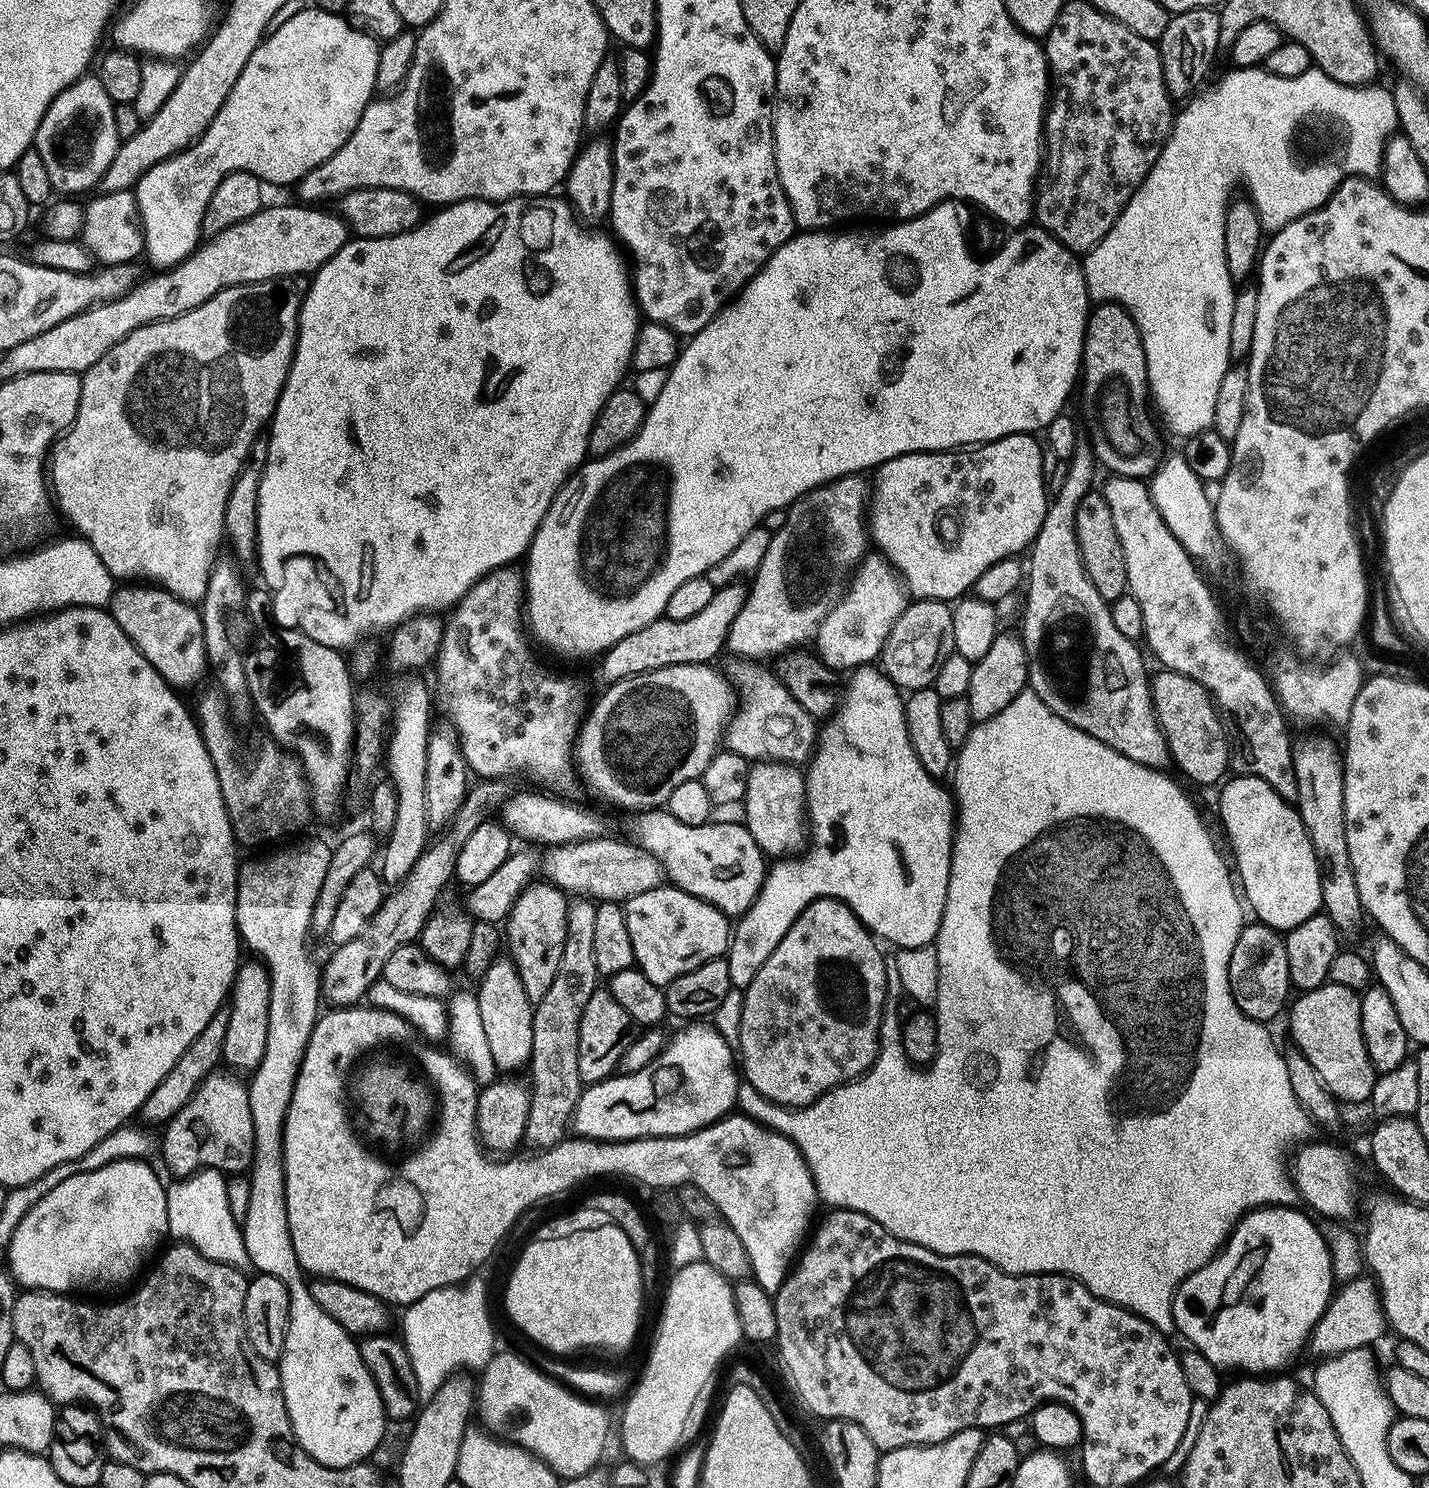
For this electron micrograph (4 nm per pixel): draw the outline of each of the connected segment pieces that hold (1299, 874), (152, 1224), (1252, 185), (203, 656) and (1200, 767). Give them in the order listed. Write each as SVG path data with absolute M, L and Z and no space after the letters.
M1233 775L1223 781L1220 792L1220 820L1224 823L1226 842L1234 850L1238 862L1238 874L1242 874L1242 886L1246 886L1246 898L1250 898L1255 919L1259 923L1275 928L1284 934L1288 929L1306 922L1316 912L1321 911L1322 890L1320 889L1320 867L1310 846L1306 826L1302 826L1299 812L1289 801L1283 800L1266 782L1257 776Z
M140 1158L134 1160L115 1160L106 1166L102 1166L98 1170L90 1170L89 1172L73 1171L71 1173L72 1176L66 1177L65 1180L62 1180L62 1178L57 1179L54 1190L47 1192L47 1194L20 1219L12 1235L12 1240L6 1249L6 1255L8 1255L6 1267L8 1271L11 1272L12 1279L16 1281L17 1285L24 1290L68 1294L76 1290L72 1288L78 1287L79 1284L84 1288L112 1288L115 1284L126 1283L127 1280L134 1279L133 1281L135 1281L137 1277L141 1275L140 1267L142 1267L148 1259L150 1259L149 1261L153 1259L152 1251L154 1251L156 1247L159 1249L161 1245L165 1243L165 1241L163 1242L164 1238L166 1239L169 1235L165 1181L160 1181L159 1178L156 1177L155 1170L152 1169L150 1165L144 1163L148 1162Z
M1257 66L1257 67L1255 67L1255 68L1236 68L1236 69L1235 69L1235 70L1231 70L1231 71L1232 71L1232 72L1228 72L1228 73L1226 73L1226 74L1225 74L1225 76L1224 76L1224 77L1222 77L1222 78L1221 78L1221 80L1220 80L1220 84L1216 84L1216 85L1214 85L1214 86L1213 86L1213 88L1212 88L1212 89L1210 89L1210 90L1209 90L1209 92L1204 92L1204 91L1201 91L1201 92L1200 92L1200 93L1199 93L1199 94L1196 94L1196 95L1193 95L1193 96L1192 96L1192 97L1191 97L1191 99L1189 99L1189 100L1188 100L1188 101L1187 101L1187 103L1185 103L1185 104L1188 104L1188 103L1189 103L1189 104L1188 104L1188 105L1186 105L1186 106L1185 106L1185 108L1184 108L1184 109L1182 109L1182 110L1181 110L1181 112L1180 112L1180 109L1179 109L1179 111L1177 111L1177 112L1176 112L1176 113L1175 113L1175 116L1174 116L1174 119L1173 119L1173 121L1172 121L1172 133L1171 133L1171 134L1169 134L1169 136L1168 136L1168 140L1167 140L1167 141L1166 141L1166 142L1165 142L1165 144L1164 144L1164 149L1163 149L1163 150L1161 150L1161 151L1160 151L1160 153L1159 153L1159 154L1158 154L1158 158L1157 158L1157 159L1156 159L1156 161L1155 161L1155 162L1154 162L1154 166L1153 166L1153 167L1152 167L1152 169L1151 169L1151 170L1149 170L1149 172L1148 172L1148 173L1147 173L1147 174L1146 174L1146 178L1145 178L1145 179L1144 179L1144 181L1143 181L1143 182L1142 182L1142 186L1138 186L1138 190L1137 190L1137 191L1136 191L1136 193L1134 193L1134 195L1133 195L1133 196L1132 196L1132 197L1131 197L1131 198L1130 198L1130 202L1129 202L1129 203L1128 203L1128 205L1127 205L1127 206L1125 206L1125 207L1124 207L1124 209L1123 209L1123 210L1122 210L1122 214L1121 214L1121 215L1120 215L1120 216L1119 216L1119 217L1118 217L1118 218L1117 218L1117 220L1116 220L1116 221L1115 221L1115 222L1114 222L1114 226L1113 226L1113 227L1112 227L1112 229L1111 229L1111 230L1109 230L1109 232L1108 232L1108 233L1107 233L1107 234L1106 234L1106 238L1102 238L1102 242L1098 242L1098 243L1097 243L1097 244L1095 244L1095 245L1094 245L1094 246L1093 246L1093 248L1091 248L1091 250L1089 250L1089 252L1088 252L1088 253L1086 253L1086 255L1085 255L1085 256L1084 256L1084 257L1083 257L1083 260L1082 260L1082 263L1083 263L1083 265L1084 265L1084 277L1085 277L1085 278L1086 278L1086 286L1087 286L1087 287L1088 287L1088 294L1089 294L1089 297L1091 297L1091 299L1092 299L1092 300L1093 300L1093 301L1096 301L1096 302L1115 302L1115 303L1118 303L1118 304L1121 304L1121 305L1122 305L1122 306L1123 306L1123 308L1124 308L1124 309L1126 309L1126 311L1127 311L1127 312L1129 312L1129 313L1130 313L1130 314L1131 314L1131 316L1132 316L1132 317L1133 317L1133 318L1134 318L1134 322L1135 322L1135 323L1136 323L1136 325L1137 325L1137 326L1138 326L1138 330L1139 330L1139 331L1140 331L1140 337L1141 337L1141 338L1142 338L1142 346L1143 346L1143 347L1144 347L1144 353L1145 353L1145 354L1146 354L1146 370L1147 370L1147 371L1148 371L1148 386L1149 386L1149 389L1150 389L1150 396L1151 396L1151 399L1152 399L1152 400L1153 400L1153 401L1154 401L1154 404L1155 404L1155 407L1156 407L1156 408L1157 408L1157 409L1158 409L1158 412L1159 412L1159 408L1158 408L1158 407L1160 407L1160 412L1161 412L1161 414L1162 414L1162 415L1164 415L1164 420L1165 420L1165 422L1166 422L1166 423L1168 423L1168 428L1169 428L1169 430L1170 430L1170 431L1172 431L1172 432L1173 432L1173 434L1174 434L1174 435L1176 435L1176 436L1180 436L1180 437L1179 437L1179 438L1187 438L1187 437L1189 437L1189 436L1192 436L1192 435L1196 435L1196 434L1198 434L1198 433L1199 433L1199 432L1200 432L1200 431L1206 431L1206 430L1208 430L1208 429L1211 429L1211 428L1212 428L1212 419L1213 419L1213 418L1214 418L1214 402L1218 402L1218 386L1222 386L1222 378L1223 378L1223 377L1224 377L1224 375L1225 375L1225 374L1226 374L1226 373L1228 373L1228 370L1229 370L1229 367L1230 367L1230 361L1231 361L1231 360L1232 360L1232 355L1231 355L1231 354L1230 354L1230 314L1231 314L1231 313L1232 313L1232 311L1233 311L1233 310L1234 310L1234 302L1235 302L1235 301L1236 301L1236 294L1237 294L1237 289L1236 289L1236 288L1235 288L1235 287L1234 287L1234 281L1233 281L1233 280L1232 280L1232 279L1231 279L1231 278L1230 278L1230 274L1229 274L1229 273L1228 273L1228 267L1227 267L1227 266L1226 266L1226 250L1225 250L1225 249L1224 249L1224 215L1225 215L1225 214L1226 214L1226 210L1227 210L1227 209L1228 209L1228 206L1229 206L1229 203L1230 203L1230 201L1231 201L1231 200L1232 200L1232 199L1233 199L1233 196L1234 196L1234 193L1232 193L1232 191L1234 191L1234 190L1235 190L1235 188L1236 188L1236 183L1238 183L1238 182L1239 182L1239 180L1241 180L1241 182L1242 182L1242 183L1244 183L1244 184L1245 184L1245 186L1246 186L1246 187L1248 187L1248 192L1246 192L1246 196L1247 196L1247 199L1249 199L1249 200L1251 200L1251 202L1252 202L1252 204L1253 204L1253 205L1254 205L1254 207L1255 207L1255 208L1256 208L1256 209L1257 209L1257 210L1258 210L1258 218L1259 218L1259 219L1260 219L1260 221L1261 221L1261 222L1262 222L1262 226L1263 226L1263 227L1264 227L1264 231L1265 231L1265 233L1268 233L1268 234L1271 234L1271 233L1273 233L1273 232L1276 232L1276 231L1278 231L1278 229L1280 229L1280 228L1284 228L1284 227L1286 227L1286 226L1287 226L1287 225L1288 225L1288 224L1289 224L1289 223L1290 223L1290 222L1294 222L1294 221L1295 221L1295 220L1297 220L1297 219L1298 219L1298 218L1299 218L1299 217L1300 217L1300 216L1304 216L1304 215L1305 215L1305 214L1307 214L1307 213L1308 213L1308 212L1312 212L1312 211L1314 211L1314 210L1315 210L1315 209L1316 209L1316 208L1321 208L1321 206L1322 206L1322 205L1323 205L1323 204L1324 204L1324 203L1325 203L1325 202L1326 202L1326 201L1328 201L1328 200L1329 200L1329 198L1331 198L1331 197L1332 197L1332 191L1334 191L1334 190L1335 190L1335 188L1337 188L1337 187L1338 187L1338 185L1339 185L1339 184L1340 184L1340 183L1342 183L1342 181L1344 181L1344 180L1346 180L1346 179L1348 179L1348 177L1349 177L1349 176L1363 176L1363 177L1365 177L1365 178L1376 178L1376 177L1379 177L1379 175L1380 175L1380 170L1381 170L1381 168L1383 168L1383 167L1384 167L1384 153L1385 153L1385 151L1386 151L1386 141L1387 141L1387 140L1388 140L1388 139L1389 139L1389 137L1391 137L1391 136L1392 136L1392 135L1393 135L1393 133L1395 133L1395 132L1396 132L1396 131L1397 131L1397 128L1398 128L1398 125L1397 125L1397 120L1396 120L1396 114L1395 114L1395 106L1394 106L1394 98L1393 98L1393 97L1392 97L1392 93L1391 93L1391 91L1389 91L1389 89L1388 89L1388 88L1387 88L1387 87L1385 87L1385 89L1384 89L1384 88L1376 88L1376 87L1377 87L1377 86L1353 86L1353 85L1351 85L1351 84L1343 84L1343 83L1342 83L1342 82L1338 82L1338 81L1337 81L1337 80L1335 80L1335 79L1334 79L1334 78L1330 78L1330 77L1329 77L1329 76L1328 76L1328 75L1327 75L1327 74L1326 74L1326 73L1324 73L1324 71L1323 71L1323 70L1321 70L1321 68L1317 68L1317 67L1315 67L1315 66L1313 66L1313 67L1310 67L1310 68L1308 68L1308 69L1307 69L1307 70L1306 70L1306 74L1298 74L1298 78L1278 78L1278 74L1274 74L1274 73L1273 73L1273 72L1270 72L1270 71L1268 71L1268 69L1267 69L1267 68L1265 68L1265 67L1263 67L1263 66Z
M120 586L112 593L110 611L114 622L134 642L137 650L158 670L173 690L192 688L209 674L208 647L204 637L204 617L195 603L178 598L159 586Z
M1160 670L1157 676L1155 673L1151 677L1150 683L1152 686L1152 705L1172 755L1171 763L1173 765L1177 764L1181 772L1196 784L1217 783L1216 785L1219 785L1225 779L1230 768L1230 732L1222 719L1220 709L1212 701L1211 694L1198 682L1194 682L1194 678L1167 670Z

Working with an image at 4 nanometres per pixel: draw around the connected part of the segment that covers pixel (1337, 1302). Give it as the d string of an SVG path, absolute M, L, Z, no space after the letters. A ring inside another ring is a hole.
M1370 1276L1353 1277L1335 1291L1322 1318L1309 1336L1308 1350L1316 1358L1331 1358L1352 1349L1372 1346L1388 1332L1387 1320L1380 1306L1379 1288Z

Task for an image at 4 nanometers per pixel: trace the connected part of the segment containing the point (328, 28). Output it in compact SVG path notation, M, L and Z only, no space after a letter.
M307 6L300 13L290 18L288 22L279 26L278 30L265 35L250 56L250 60L246 62L241 76L235 82L233 89L230 90L229 96L225 98L217 116L213 118L208 128L201 133L199 139L183 151L169 157L168 160L158 162L135 184L136 205L140 211L140 227L144 229L144 252L146 253L146 260L148 256L149 262L153 264L153 269L173 269L197 249L202 240L200 223L206 214L206 206L210 202L214 190L218 190L218 182L222 182L222 178L226 178L235 172L249 172L268 186L271 186L271 184L295 185L307 172L322 166L322 162L326 162L326 158L330 158L330 154L337 152L346 142L346 138L350 138L354 126L358 126L358 118L362 118L366 106L374 98L379 57L380 44L373 37L368 36L365 32L360 32L353 24L349 24L343 15L324 12L315 6Z

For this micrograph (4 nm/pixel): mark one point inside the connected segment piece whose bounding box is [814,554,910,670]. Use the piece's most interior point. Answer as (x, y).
(853, 635)

